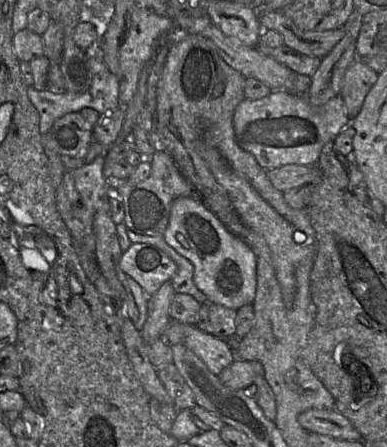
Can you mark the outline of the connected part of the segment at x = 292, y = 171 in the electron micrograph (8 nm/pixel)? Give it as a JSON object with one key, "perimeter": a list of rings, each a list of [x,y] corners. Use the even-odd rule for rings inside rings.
{"perimeter":[[[288,164],[269,169],[266,174],[274,188],[282,192],[305,184],[316,184],[323,177],[317,164]]]}

